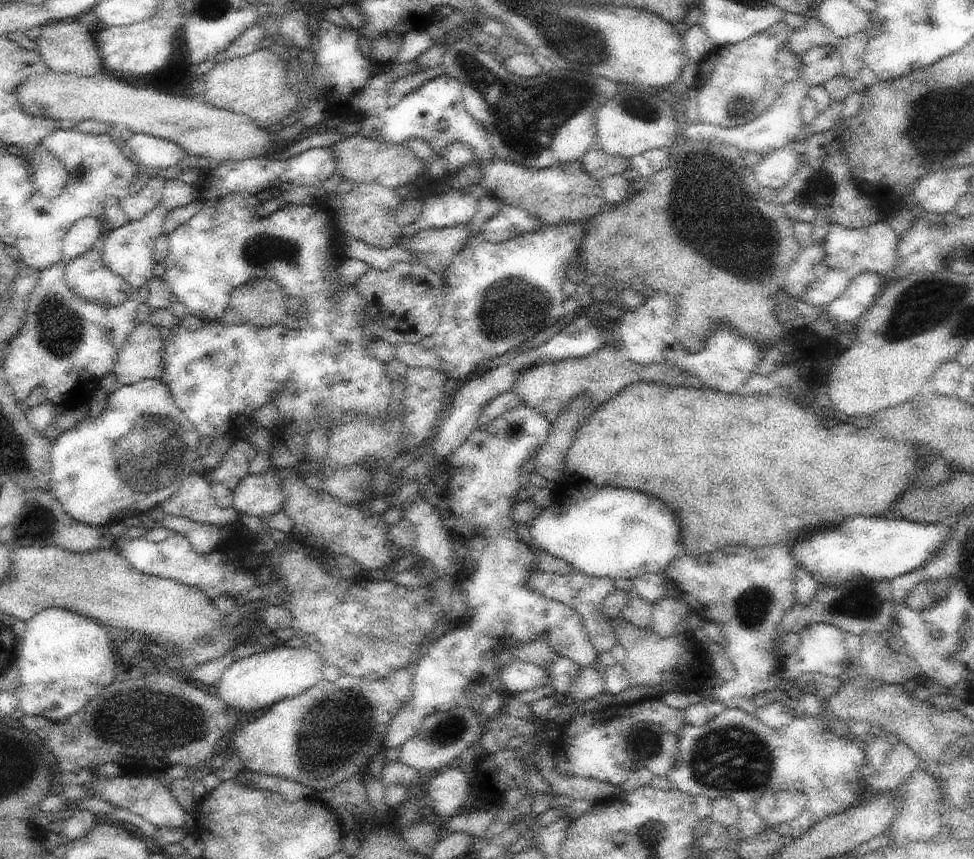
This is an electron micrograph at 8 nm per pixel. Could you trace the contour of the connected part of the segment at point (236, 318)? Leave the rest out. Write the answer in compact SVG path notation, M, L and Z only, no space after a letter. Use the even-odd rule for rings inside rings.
M264 278L264 280L250 280L246 284L236 287L232 293L230 308L223 312L220 322L224 327L230 326L250 326L255 328L269 328L282 326L288 330L299 330L302 328L302 320L298 314L289 314L288 300L290 294L288 290L278 284L272 278Z

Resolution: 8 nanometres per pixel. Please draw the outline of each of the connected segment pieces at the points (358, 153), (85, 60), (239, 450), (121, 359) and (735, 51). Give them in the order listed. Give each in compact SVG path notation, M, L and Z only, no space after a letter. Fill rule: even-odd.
M359 132L332 145L332 150L336 152L336 160L338 160L335 175L342 174L346 180L354 184L372 181L403 191L408 184L412 184L417 178L426 176L429 168L425 162L415 156L408 145L372 140L362 136Z
M71 19L71 22L58 21L54 24L46 24L33 35L37 40L36 52L42 56L48 70L55 73L72 72L90 78L107 72L100 50L97 48L96 33L97 30L91 31L83 23L77 22L77 19Z
M237 438L232 448L228 450L222 464L208 477L224 484L228 490L233 491L246 476L248 468L257 450L245 438Z
M147 320L137 324L119 352L112 370L114 378L124 386L146 379L162 380L164 342L154 324Z
M785 22L774 24L772 28L737 42L736 44L716 47L699 64L700 80L706 84L698 84L694 93L694 115L692 118L700 123L710 123L724 128L735 127L752 122L759 114L766 112L780 96L780 91L786 83L798 80L802 68L801 57L788 48L788 40L794 34L794 29Z

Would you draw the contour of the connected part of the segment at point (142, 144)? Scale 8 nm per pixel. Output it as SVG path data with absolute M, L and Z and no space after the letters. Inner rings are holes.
M144 132L129 134L127 141L127 148L135 154L140 167L148 170L170 168L189 155L179 144Z

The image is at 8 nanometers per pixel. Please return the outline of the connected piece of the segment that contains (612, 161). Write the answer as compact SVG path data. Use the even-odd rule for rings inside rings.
M599 146L591 148L581 160L584 170L598 181L608 175L625 175L626 170L631 168L628 158L616 154L612 156Z

